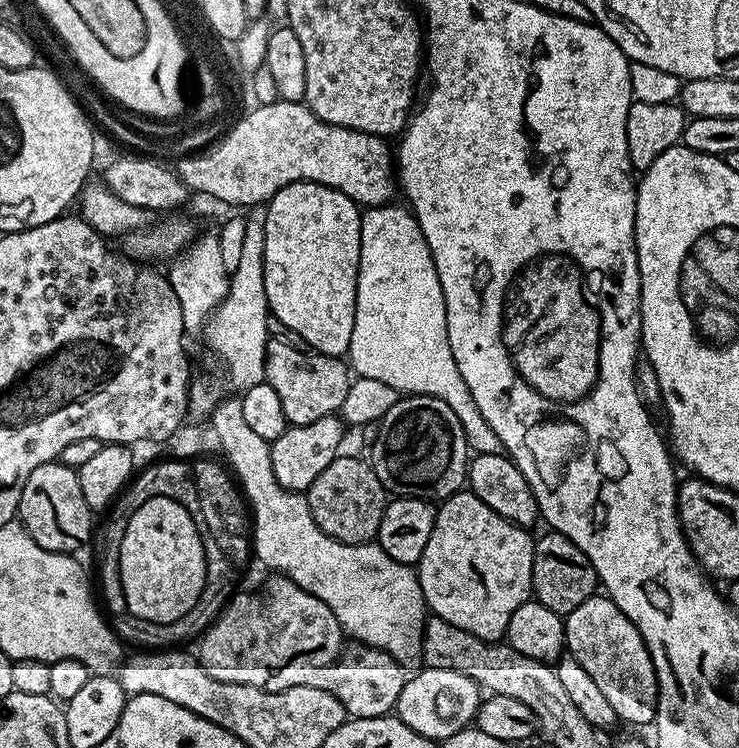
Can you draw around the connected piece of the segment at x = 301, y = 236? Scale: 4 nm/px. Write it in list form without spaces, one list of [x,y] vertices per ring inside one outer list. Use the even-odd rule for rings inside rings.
[[[299,180],[278,190],[278,194],[267,201],[266,207],[264,281],[271,315],[283,322],[293,337],[301,336],[309,349],[321,352],[323,356],[343,357],[354,334],[356,287],[360,269],[361,205],[330,186]]]

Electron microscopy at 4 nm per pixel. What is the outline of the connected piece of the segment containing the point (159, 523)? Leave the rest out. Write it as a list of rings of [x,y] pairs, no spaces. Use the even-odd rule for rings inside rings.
[[[159,496],[142,502],[128,519],[120,551],[120,581],[128,612],[151,624],[170,624],[185,616],[206,582],[208,556],[203,543],[197,521],[178,501]]]

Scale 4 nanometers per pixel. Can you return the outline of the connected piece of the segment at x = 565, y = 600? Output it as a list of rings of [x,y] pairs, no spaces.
[[[551,530],[545,533],[541,540],[535,541],[532,550],[534,598],[542,606],[554,610],[554,614],[567,618],[571,612],[578,610],[578,606],[582,606],[582,602],[586,602],[597,591],[596,571],[590,558],[586,558],[586,554],[582,554],[582,550],[578,550],[578,546],[574,546],[570,538]]]

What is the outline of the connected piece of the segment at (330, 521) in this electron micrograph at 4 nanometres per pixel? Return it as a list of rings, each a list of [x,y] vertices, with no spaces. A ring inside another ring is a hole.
[[[347,454],[337,456],[326,470],[322,470],[322,474],[318,474],[318,478],[314,478],[306,495],[316,525],[344,546],[366,544],[377,539],[382,514],[390,499],[371,463]]]

